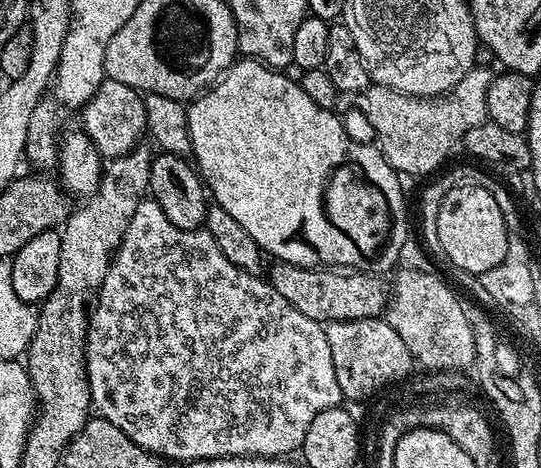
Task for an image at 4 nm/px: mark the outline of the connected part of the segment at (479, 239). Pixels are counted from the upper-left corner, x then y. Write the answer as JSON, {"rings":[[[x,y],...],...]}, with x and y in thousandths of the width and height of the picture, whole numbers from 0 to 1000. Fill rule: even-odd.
{"rings":[[[858,397],[828,410],[811,436],[811,459],[804,466],[811,496],[808,532],[824,541],[824,551],[839,568],[876,590],[887,590],[924,556],[932,556],[932,538],[939,530],[935,472],[924,453],[924,436],[902,402]]]}

